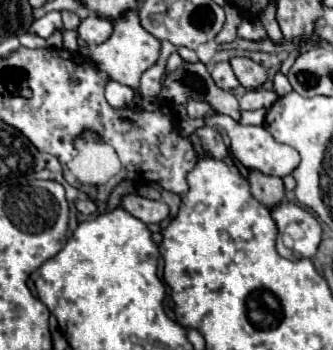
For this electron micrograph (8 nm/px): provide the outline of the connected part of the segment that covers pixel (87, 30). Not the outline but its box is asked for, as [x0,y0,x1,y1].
[79,16,113,46]

